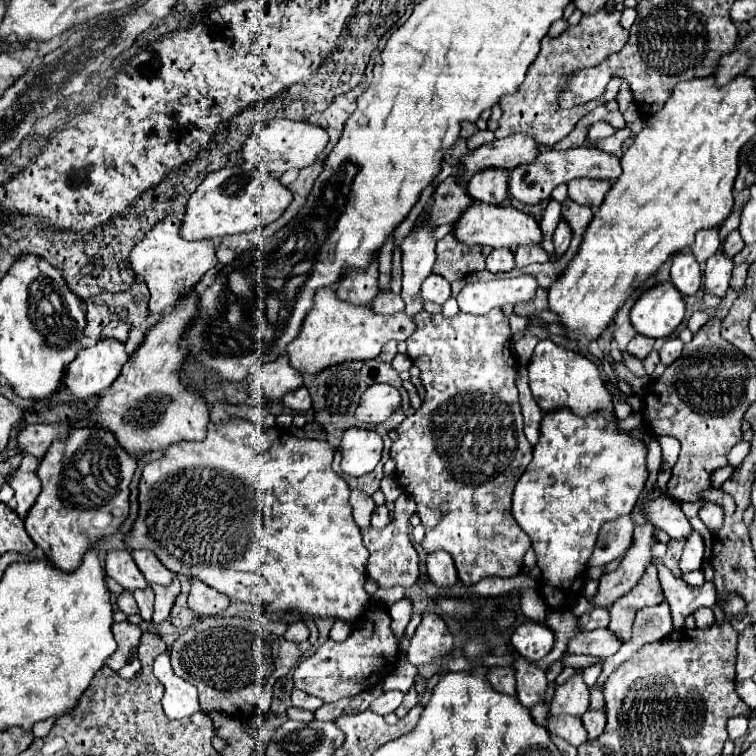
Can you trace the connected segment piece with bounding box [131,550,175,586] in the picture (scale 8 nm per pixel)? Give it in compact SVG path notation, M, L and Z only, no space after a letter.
M133 550L131 554L133 554L139 570L147 578L147 582L151 582L151 584L163 584L163 586L167 586L167 584L173 582L175 574L171 570L167 570L161 564L161 560L151 550Z

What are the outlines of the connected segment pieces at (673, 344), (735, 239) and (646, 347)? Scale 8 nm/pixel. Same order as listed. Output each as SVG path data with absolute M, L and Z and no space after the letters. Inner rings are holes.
M669 338L669 340L665 340L665 344L663 344L661 350L659 350L661 364L663 364L663 366L671 366L671 364L681 356L681 350L683 350L683 342L681 342L679 338Z
M733 230L733 232L723 240L723 254L729 256L729 258L733 258L733 256L735 256L737 252L741 252L741 250L743 250L743 240L741 240L739 232Z
M637 334L631 342L629 342L629 346L627 346L627 352L631 352L631 354L635 354L637 358L645 358L651 350L653 350L653 338L647 338L647 336L641 336L641 334Z

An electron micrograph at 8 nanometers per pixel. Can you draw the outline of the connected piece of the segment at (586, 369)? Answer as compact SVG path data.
M551 340L539 342L529 360L529 386L539 408L545 412L567 406L581 416L587 416L591 412L613 416L611 394L603 386L599 368L587 356L561 348Z

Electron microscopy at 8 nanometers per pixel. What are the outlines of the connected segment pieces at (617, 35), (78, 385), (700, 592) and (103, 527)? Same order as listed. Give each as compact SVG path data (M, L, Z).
M599 10L593 16L583 16L577 26L569 26L559 38L545 36L541 42L541 52L537 54L535 62L529 66L521 88L515 94L503 96L499 100L503 116L499 120L499 128L495 130L495 138L507 138L515 132L527 132L537 142L553 146L555 142L565 138L587 112L591 112L603 102L615 100L623 80L617 80L617 84L613 84L615 88L607 88L603 98L599 98L599 102L593 102L593 106L577 106L571 110L563 110L559 106L559 94L561 88L567 86L569 74L575 74L575 70L597 66L599 62L603 62L603 58L619 52L625 46L629 32L619 24L619 20L621 20L621 12Z
M101 338L95 346L83 348L69 364L65 386L77 398L103 394L129 360L125 346L115 338Z
M657 566L659 580L665 592L665 598L671 598L671 616L673 616L673 628L681 628L685 618L693 614L700 607L709 607L713 610L715 620L721 623L724 618L723 611L715 604L715 584L705 582L703 586L693 587L683 582L681 578L675 578L669 568Z
M73 428L65 440L55 440L37 468L43 490L25 518L27 534L57 568L73 572L87 548L103 536L115 534L127 518L129 484L135 470L137 458L115 436L93 438L89 428Z

